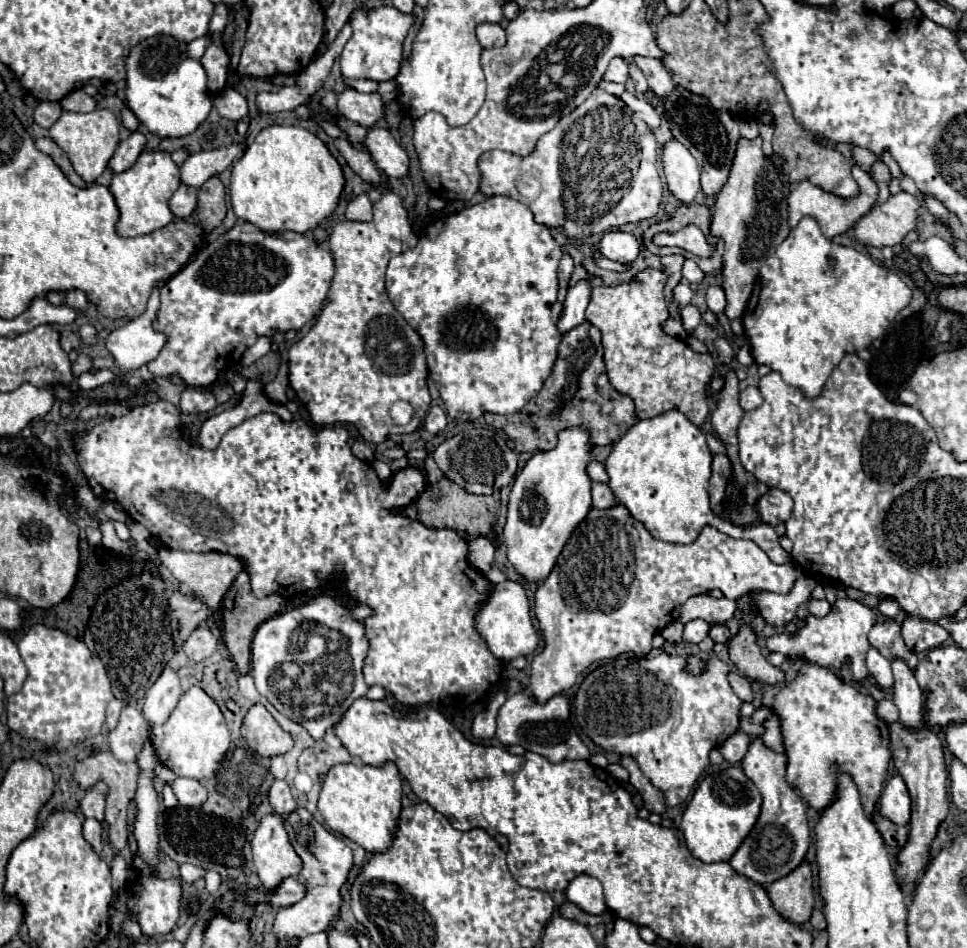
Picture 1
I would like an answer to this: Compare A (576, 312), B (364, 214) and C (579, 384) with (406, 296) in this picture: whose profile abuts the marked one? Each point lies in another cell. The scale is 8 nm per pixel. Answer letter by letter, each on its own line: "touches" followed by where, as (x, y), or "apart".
A: touches (558, 319)
B: apart
C: touches (537, 393)

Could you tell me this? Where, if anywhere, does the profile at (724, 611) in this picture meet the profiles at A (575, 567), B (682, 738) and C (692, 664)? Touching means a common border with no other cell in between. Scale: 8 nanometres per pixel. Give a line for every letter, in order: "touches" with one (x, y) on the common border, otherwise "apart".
A: touches (687, 599)
B: apart
C: apart

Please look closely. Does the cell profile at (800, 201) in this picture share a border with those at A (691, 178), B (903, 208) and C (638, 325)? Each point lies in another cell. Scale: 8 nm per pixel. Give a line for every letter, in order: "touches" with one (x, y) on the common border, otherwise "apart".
A: apart
B: touches (860, 217)
C: apart

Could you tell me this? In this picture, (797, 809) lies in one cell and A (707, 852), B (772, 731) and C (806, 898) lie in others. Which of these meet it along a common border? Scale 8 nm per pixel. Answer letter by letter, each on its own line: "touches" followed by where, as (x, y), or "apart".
A: touches (760, 807)
B: touches (764, 742)
C: touches (786, 874)

